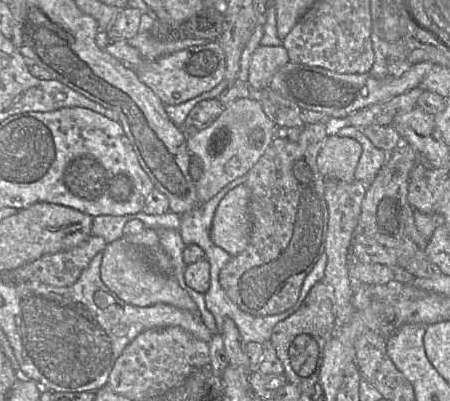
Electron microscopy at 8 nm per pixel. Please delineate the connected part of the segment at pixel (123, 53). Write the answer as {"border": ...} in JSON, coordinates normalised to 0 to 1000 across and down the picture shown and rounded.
{"border":[[[222,75],[211,92],[220,120],[262,147],[293,175],[307,197],[329,214],[364,262],[413,254],[484,212],[500,187],[500,140],[482,102],[456,112],[427,115],[356,142],[342,152],[322,150],[307,122],[289,115],[273,95],[247,100],[236,75]]]}

